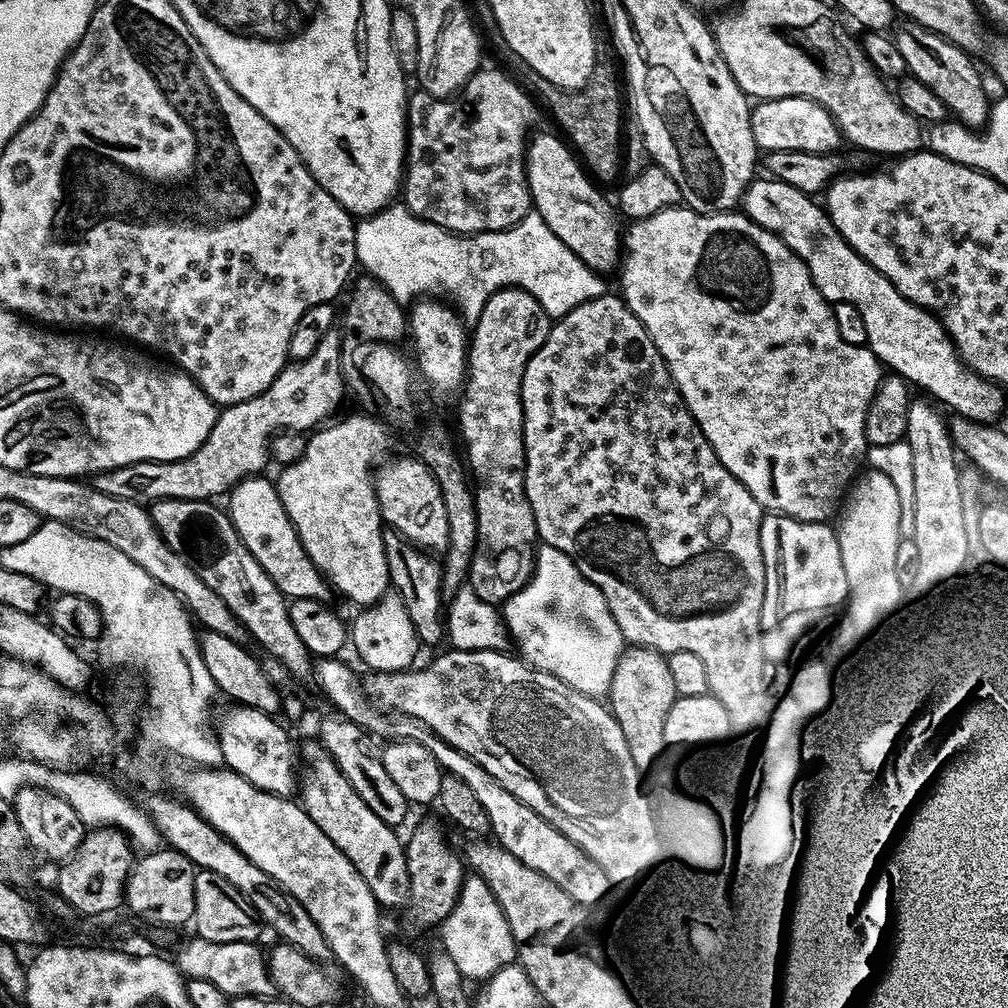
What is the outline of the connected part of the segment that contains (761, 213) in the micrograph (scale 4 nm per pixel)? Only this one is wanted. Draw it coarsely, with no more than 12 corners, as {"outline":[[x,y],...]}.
{"outline":[[753,179],[742,211],[860,315],[889,373],[995,425],[1005,389],[956,353],[807,192]]}

